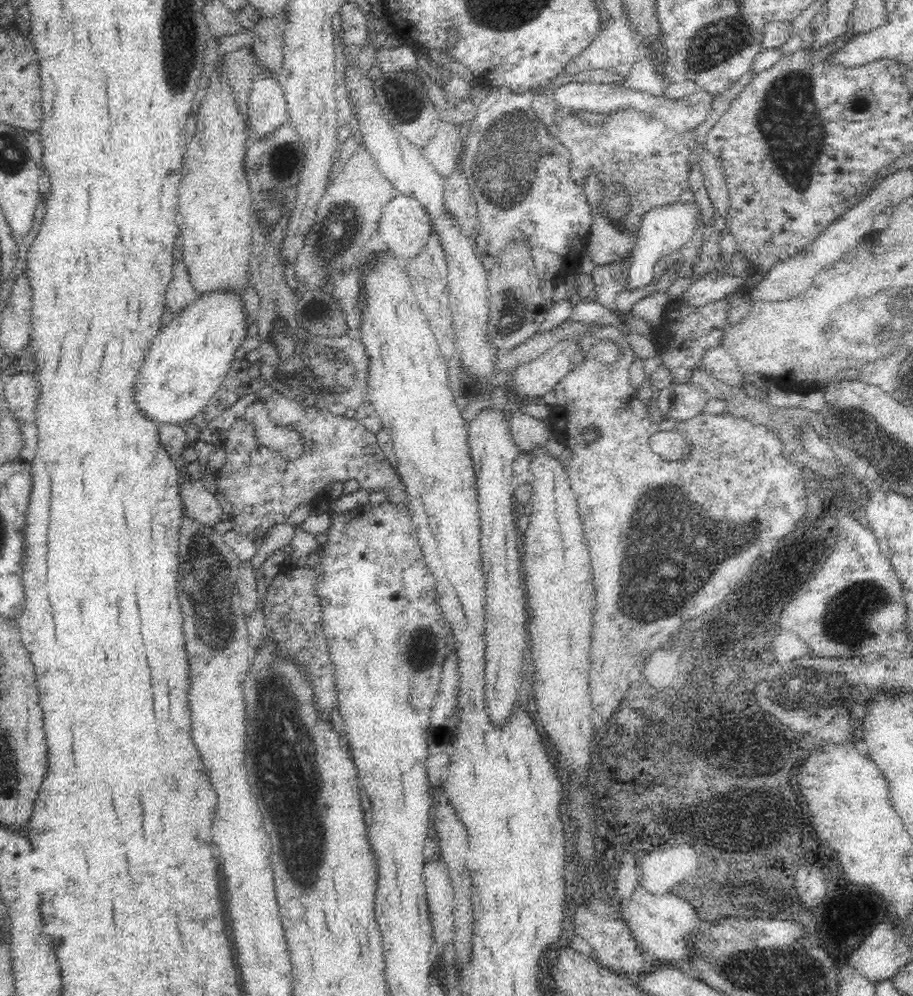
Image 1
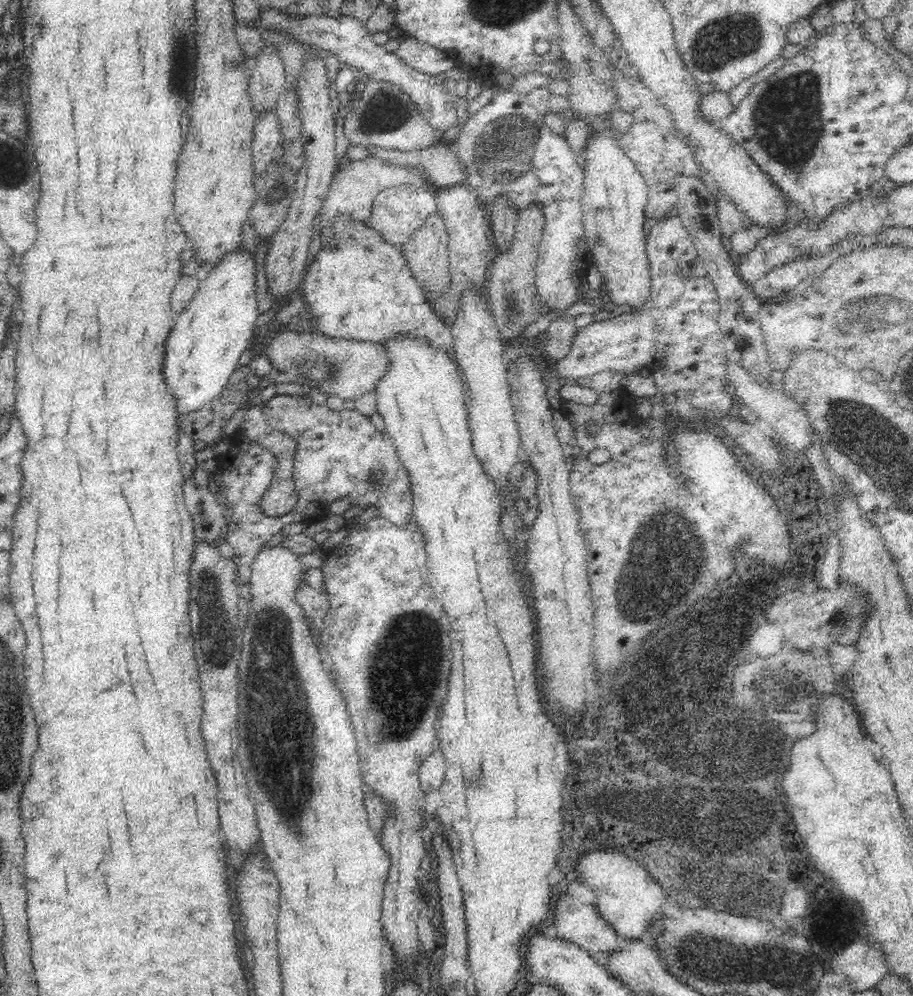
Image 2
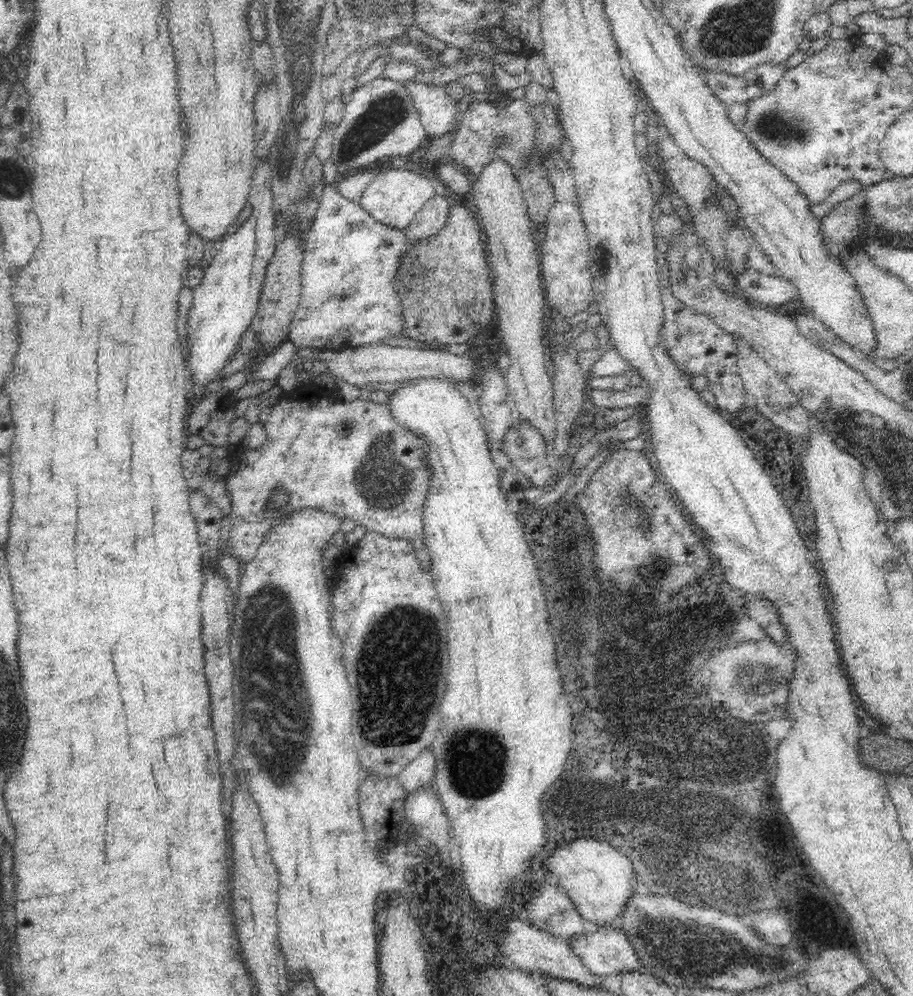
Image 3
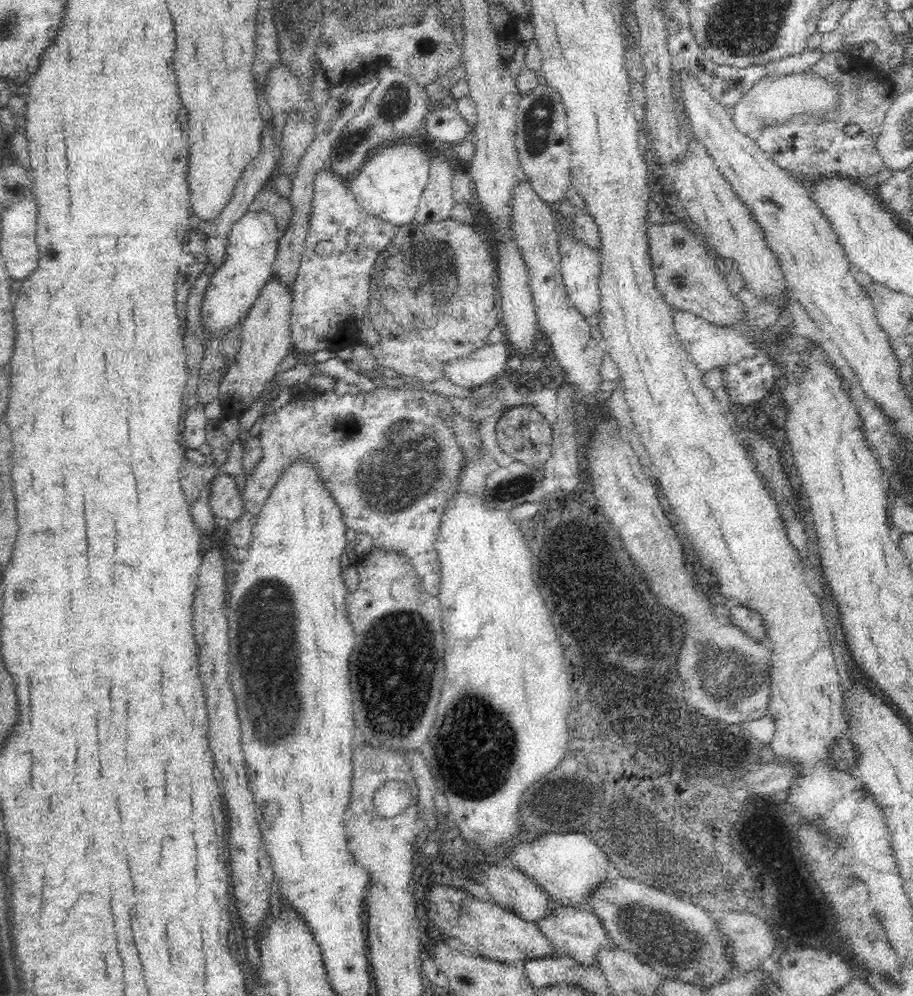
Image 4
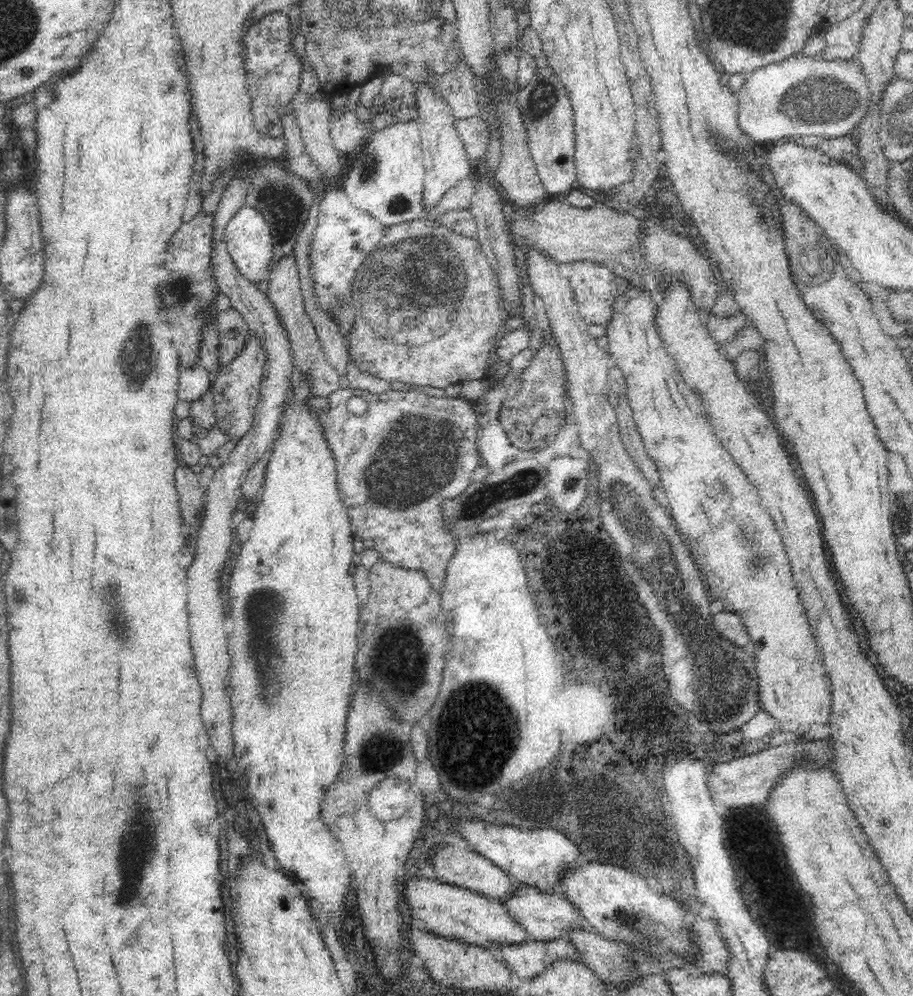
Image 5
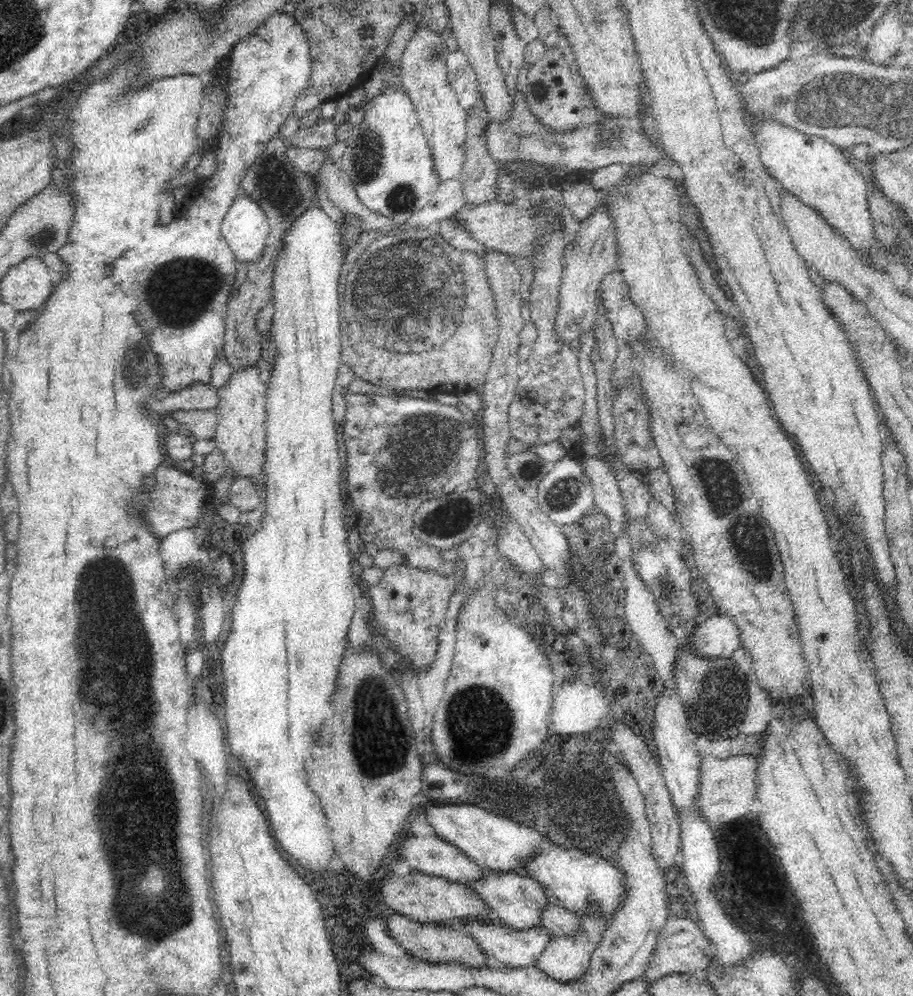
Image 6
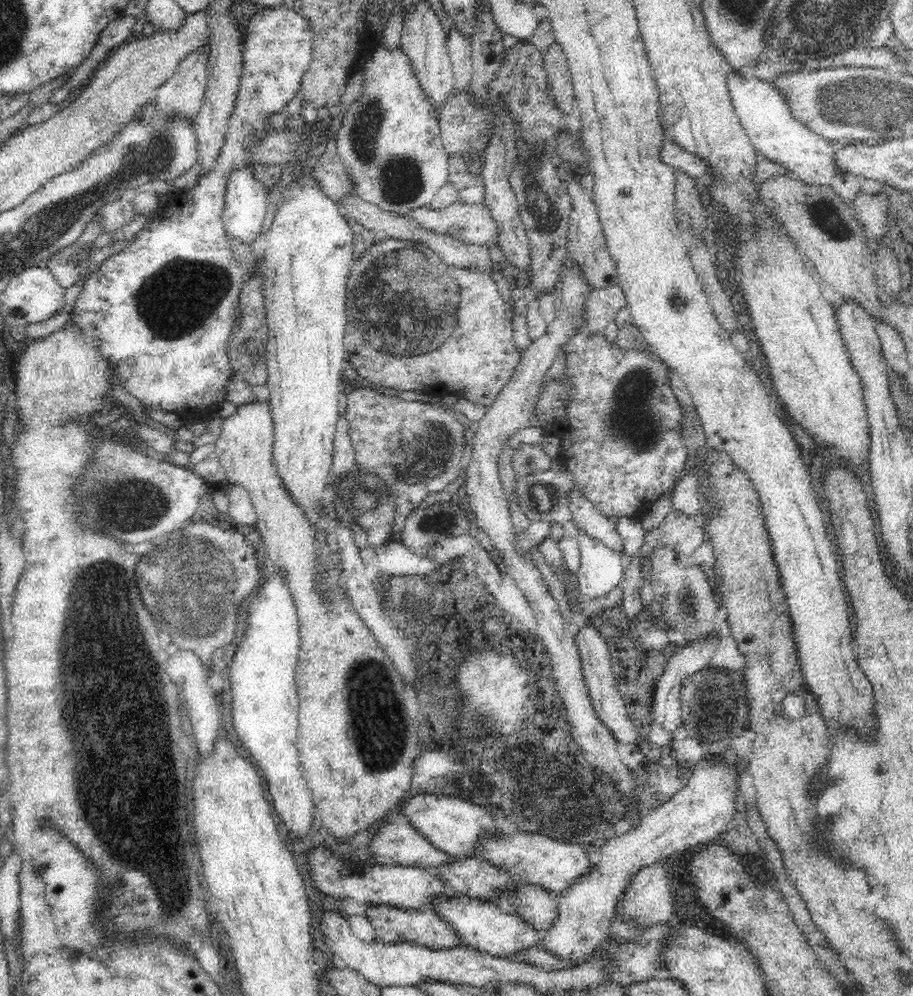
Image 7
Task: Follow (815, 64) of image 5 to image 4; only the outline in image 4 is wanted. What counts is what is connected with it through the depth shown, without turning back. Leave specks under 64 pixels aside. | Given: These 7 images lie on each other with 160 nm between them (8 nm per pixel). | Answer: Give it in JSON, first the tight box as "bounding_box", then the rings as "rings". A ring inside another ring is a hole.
{"bounding_box":[733,71,838,140],"rings":[[[807,71],[798,72],[798,74],[784,74],[784,76],[774,74],[774,76],[758,80],[754,88],[748,90],[733,106],[733,123],[739,132],[755,140],[760,136],[764,126],[786,122],[791,119],[791,116],[802,113],[823,117],[828,111],[835,109],[838,101],[837,85],[827,82],[821,76],[815,76]]]}

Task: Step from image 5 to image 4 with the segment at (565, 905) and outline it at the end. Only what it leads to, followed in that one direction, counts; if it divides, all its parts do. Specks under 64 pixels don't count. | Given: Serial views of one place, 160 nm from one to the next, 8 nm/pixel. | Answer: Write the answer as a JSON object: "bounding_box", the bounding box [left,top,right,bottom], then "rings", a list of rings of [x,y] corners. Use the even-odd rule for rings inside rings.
{"bounding_box":[538,903,615,966],"rings":[[[558,903],[558,908],[554,908],[547,918],[540,920],[538,929],[546,936],[546,939],[554,945],[557,953],[568,954],[583,966],[596,964],[596,952],[600,950],[612,950],[615,948],[614,941],[608,937],[608,933],[603,923],[594,913],[586,908],[572,908],[571,906],[563,906]]]}

